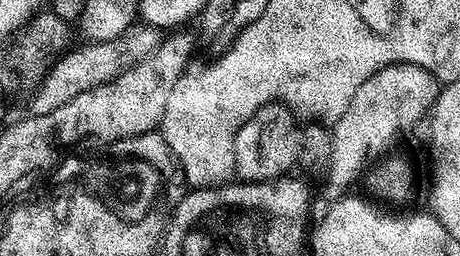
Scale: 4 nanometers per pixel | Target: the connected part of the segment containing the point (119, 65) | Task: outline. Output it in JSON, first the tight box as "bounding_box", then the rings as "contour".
{"bounding_box":[28,25,162,115],"contour":[[[132,25],[114,40],[89,41],[85,43],[86,47],[75,48],[74,46],[66,50],[46,72],[36,90],[32,92],[33,100],[30,101],[28,110],[34,115],[42,115],[51,113],[51,109],[59,109],[59,105],[67,105],[71,97],[79,97],[79,93],[87,93],[87,89],[95,89],[119,77],[124,71],[146,59],[161,44],[162,38],[162,32],[158,28]]]}

